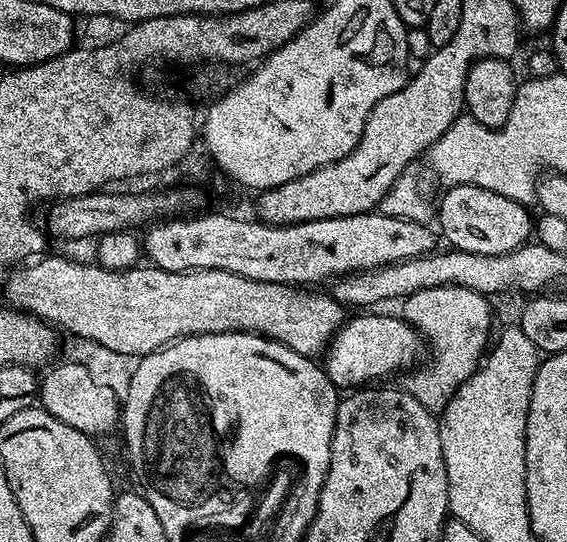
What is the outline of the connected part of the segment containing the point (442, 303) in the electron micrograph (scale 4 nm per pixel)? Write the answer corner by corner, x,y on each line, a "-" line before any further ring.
456,285
434,286
403,297
403,320
416,329
432,353
421,368
413,367
403,377
402,384
411,396
418,398
418,402
434,414
443,412
450,398
474,375
486,355
493,335
492,308
488,302
487,295

